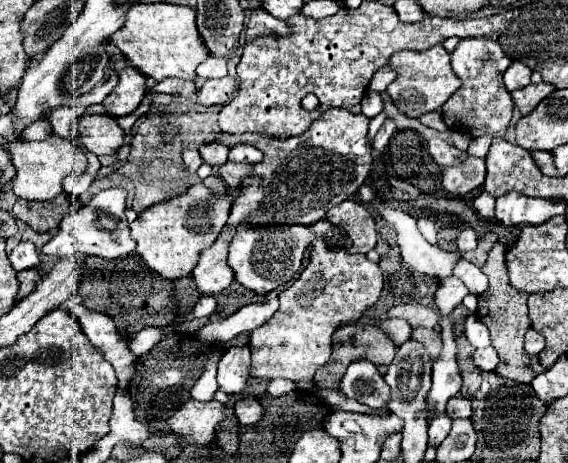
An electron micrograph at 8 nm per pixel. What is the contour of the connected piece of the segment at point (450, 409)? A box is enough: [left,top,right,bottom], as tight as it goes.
[446,395,472,419]

